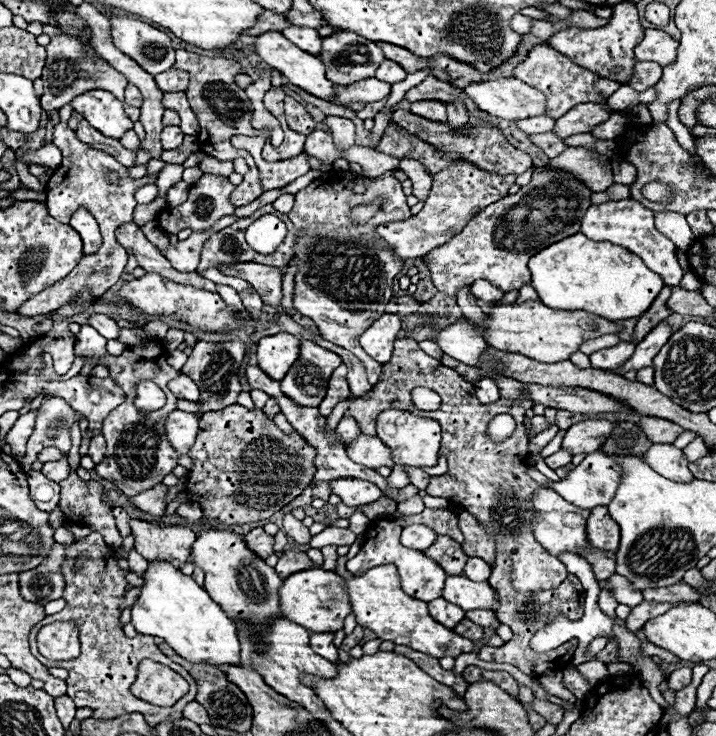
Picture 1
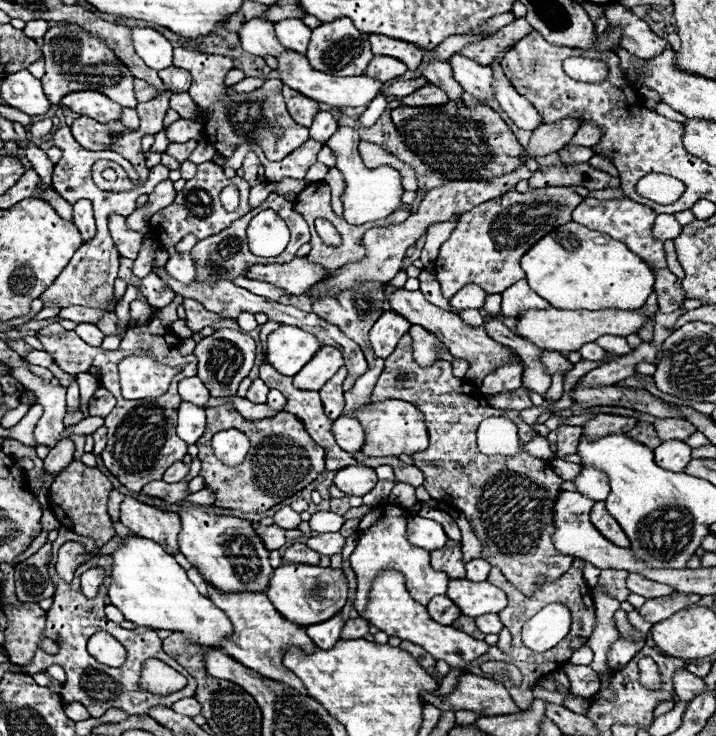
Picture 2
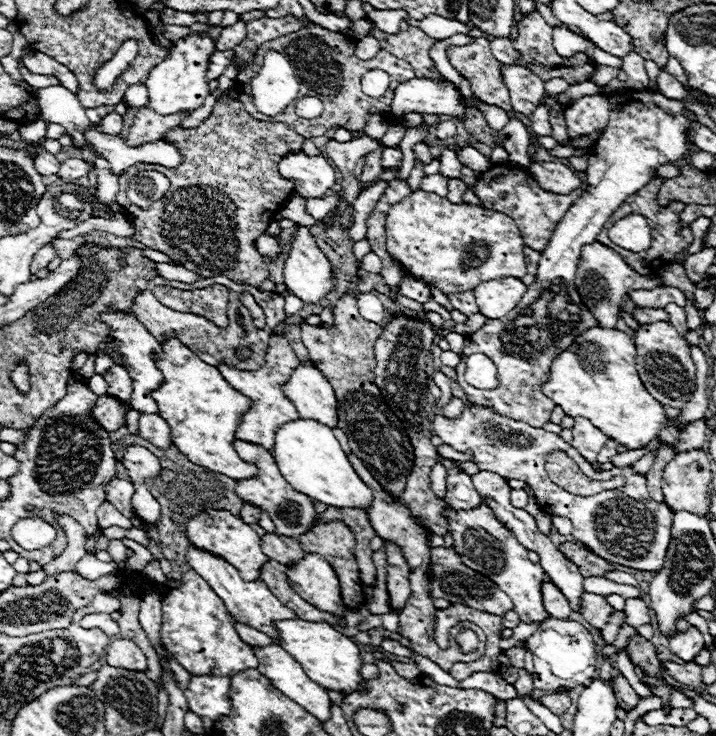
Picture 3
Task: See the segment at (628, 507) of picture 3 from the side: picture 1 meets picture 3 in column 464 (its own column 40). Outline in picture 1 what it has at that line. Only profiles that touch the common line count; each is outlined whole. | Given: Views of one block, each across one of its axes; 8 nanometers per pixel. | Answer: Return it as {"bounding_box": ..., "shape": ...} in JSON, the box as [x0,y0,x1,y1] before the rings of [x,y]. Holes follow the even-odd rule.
{"bounding_box":[18,398,84,472],"shape":[[[46,398],[36,414],[36,428],[34,428],[32,436],[28,438],[26,454],[24,454],[24,458],[18,460],[22,464],[22,468],[26,472],[30,472],[32,464],[36,462],[38,452],[46,446],[56,446],[58,450],[62,450],[66,454],[72,446],[70,426],[74,422],[80,422],[82,418],[84,416],[80,412],[72,410],[72,406],[68,402],[64,402],[62,398]]]}

